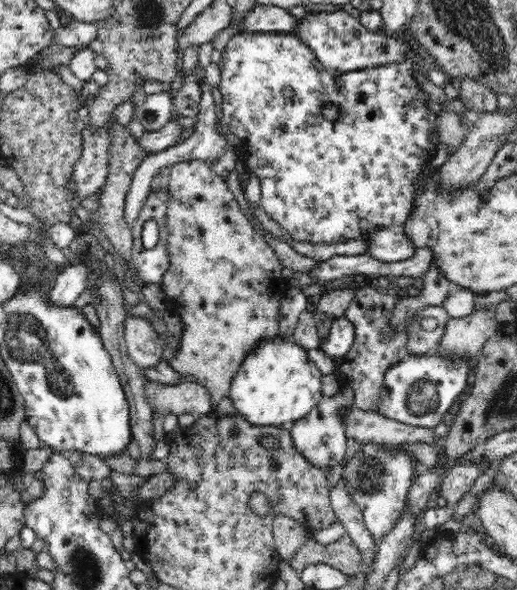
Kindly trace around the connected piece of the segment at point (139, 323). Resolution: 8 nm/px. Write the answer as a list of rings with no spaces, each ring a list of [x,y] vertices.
[[[130,316],[123,321],[124,337],[129,358],[140,369],[157,366],[162,360],[161,337],[151,324],[138,316]]]

